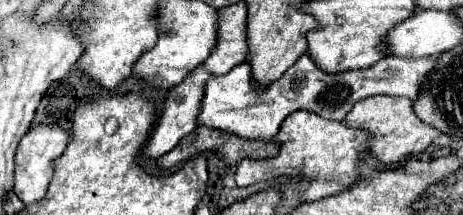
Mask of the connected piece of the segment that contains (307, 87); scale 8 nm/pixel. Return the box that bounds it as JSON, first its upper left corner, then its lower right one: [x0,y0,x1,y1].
[198,54,434,140]

